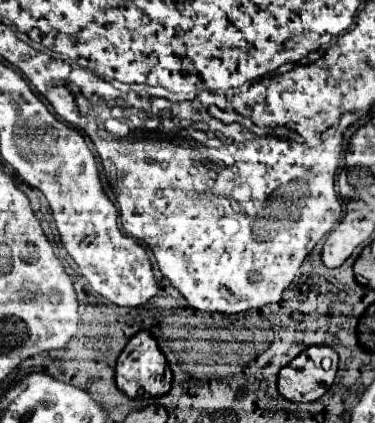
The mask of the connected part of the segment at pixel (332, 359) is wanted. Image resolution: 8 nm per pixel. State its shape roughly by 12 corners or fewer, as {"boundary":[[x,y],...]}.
{"boundary":[[303,349],[279,371],[279,393],[295,403],[319,399],[339,355]]}

